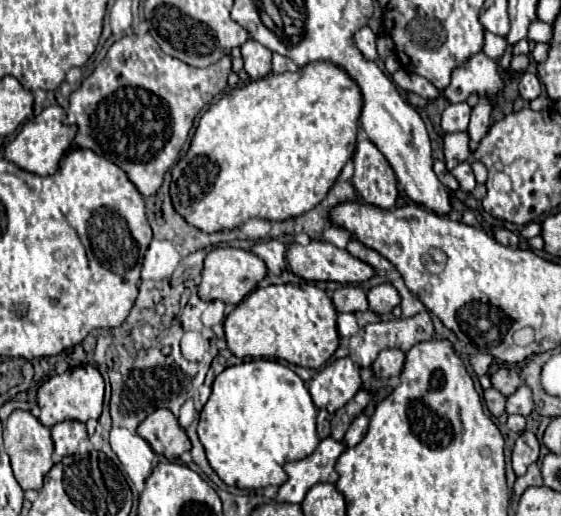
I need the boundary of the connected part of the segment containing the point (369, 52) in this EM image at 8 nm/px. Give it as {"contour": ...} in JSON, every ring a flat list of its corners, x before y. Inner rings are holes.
{"contour":[[369,26,361,28,357,34,355,34,355,44,357,48,361,50,361,54,367,58,367,60,377,60,377,50,375,50,375,34]]}

